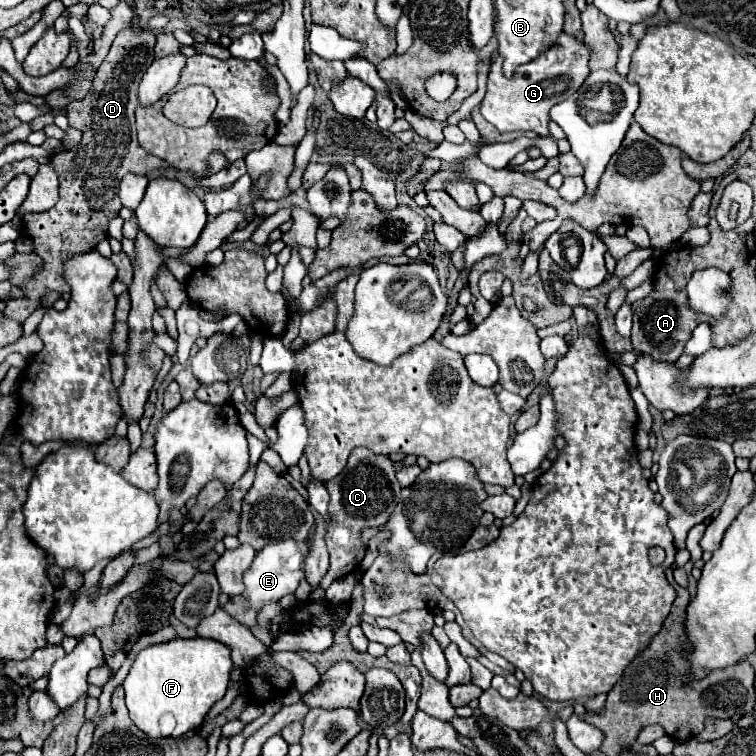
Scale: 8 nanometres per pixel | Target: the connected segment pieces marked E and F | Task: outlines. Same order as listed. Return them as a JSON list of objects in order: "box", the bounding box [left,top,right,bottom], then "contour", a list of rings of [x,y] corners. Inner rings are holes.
[{"box":[240,540,308,614],"contour":[[[282,540],[282,542],[272,542],[264,546],[250,570],[244,572],[244,592],[240,594],[248,602],[248,610],[254,610],[256,614],[262,612],[262,608],[270,602],[280,602],[286,594],[296,592],[300,580],[304,578],[304,560],[308,556],[308,544],[306,542],[296,542],[296,540]]]},{"box":[122,638,232,738],"contour":[[[176,638],[140,650],[122,684],[132,722],[152,738],[178,738],[188,730],[200,728],[212,704],[226,694],[232,668],[230,650],[206,638]],[[166,716],[170,716],[172,722],[166,722],[170,720]]]}]

